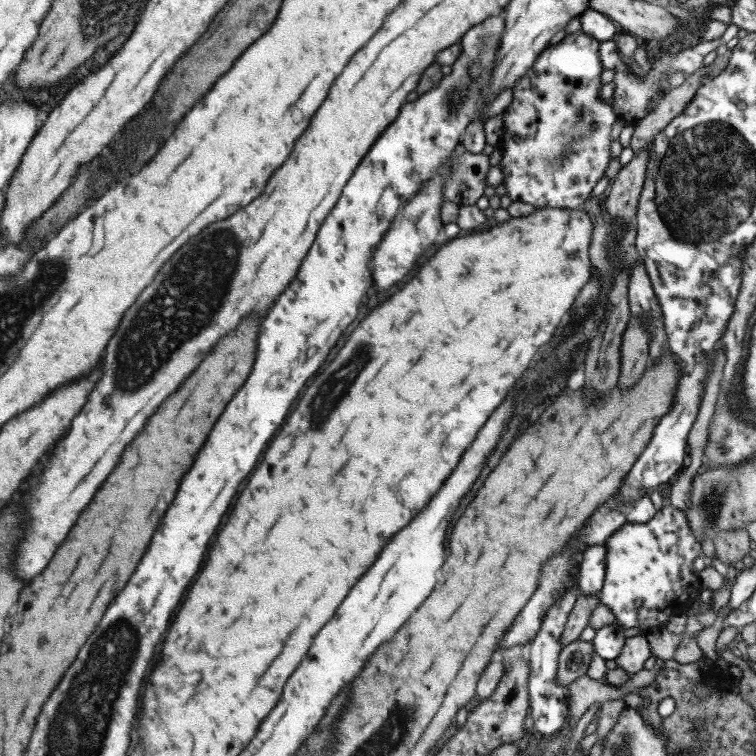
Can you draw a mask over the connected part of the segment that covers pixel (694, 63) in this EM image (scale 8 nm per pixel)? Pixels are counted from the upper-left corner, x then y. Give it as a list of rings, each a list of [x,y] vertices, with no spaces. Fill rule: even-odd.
[[[733,24],[727,25],[725,31],[719,38],[715,40],[695,40],[684,50],[679,50],[675,53],[657,51],[653,55],[653,59],[649,58],[645,68],[643,68],[643,78],[636,78],[628,65],[624,64],[623,57],[618,52],[615,40],[609,39],[599,43],[598,57],[602,64],[603,70],[615,70],[614,75],[614,103],[611,104],[614,112],[614,120],[617,120],[622,127],[632,126],[635,128],[636,124],[649,112],[647,112],[647,102],[652,98],[659,98],[663,94],[667,82],[667,76],[673,74],[676,70],[682,72],[685,76],[690,76],[702,66],[701,60],[705,54],[709,54],[711,50],[716,50],[719,44],[725,44],[731,40],[733,36],[740,30]]]

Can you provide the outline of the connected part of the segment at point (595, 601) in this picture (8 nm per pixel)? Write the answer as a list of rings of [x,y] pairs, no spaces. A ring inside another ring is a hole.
[[[578,592],[574,605],[569,611],[561,639],[559,639],[561,648],[579,638],[579,633],[588,624],[592,609],[600,603],[598,597],[598,595],[585,596],[583,593]]]

